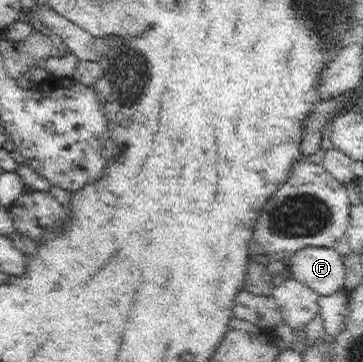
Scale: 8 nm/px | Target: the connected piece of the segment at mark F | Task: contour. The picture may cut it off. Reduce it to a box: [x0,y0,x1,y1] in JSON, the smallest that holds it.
[291,248,346,297]

